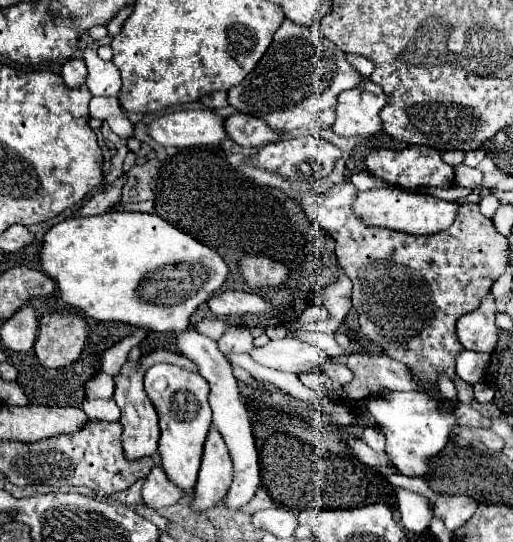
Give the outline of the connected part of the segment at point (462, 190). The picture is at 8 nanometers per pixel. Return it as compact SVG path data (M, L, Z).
M452 185L452 189L432 189L428 191L430 195L436 195L438 199L448 199L448 201L462 201L466 195L472 193L472 189L466 189L466 187L460 187L460 185Z

